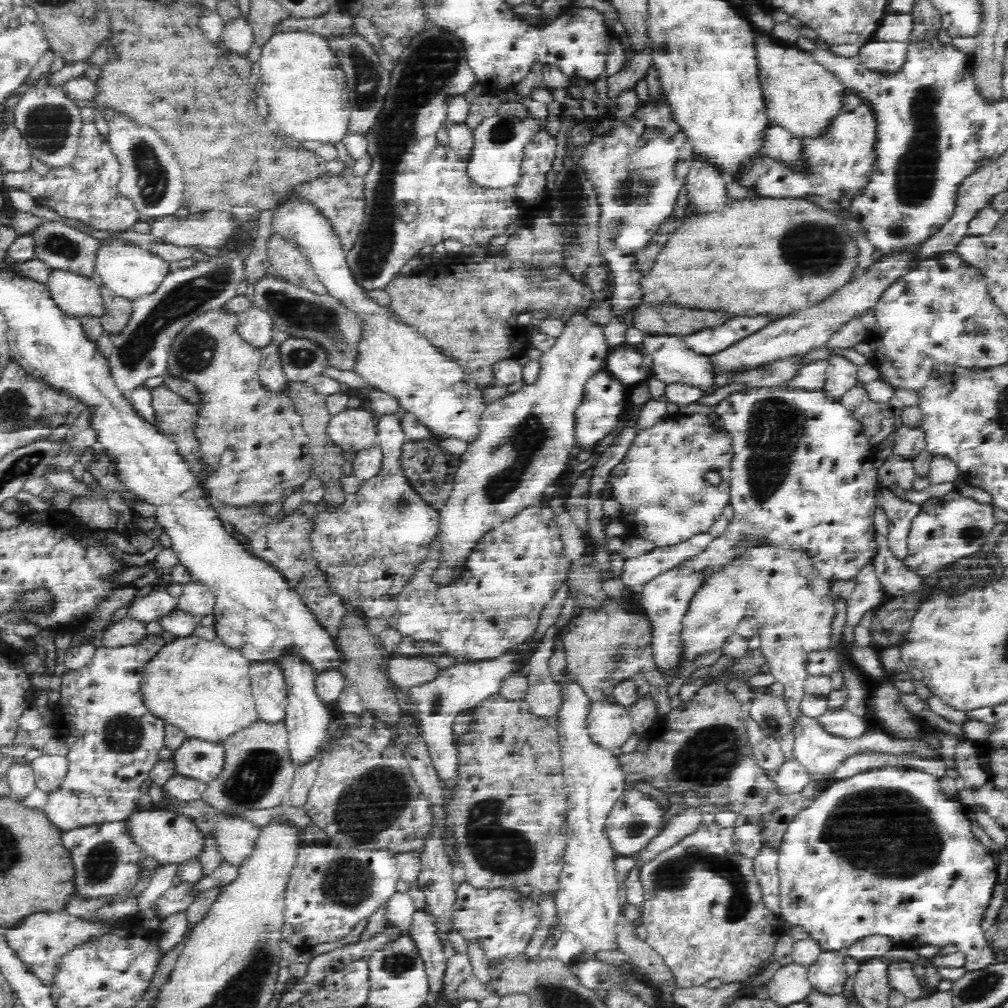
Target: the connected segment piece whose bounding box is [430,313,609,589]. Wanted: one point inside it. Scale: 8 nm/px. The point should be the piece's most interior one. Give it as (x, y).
(524, 440)

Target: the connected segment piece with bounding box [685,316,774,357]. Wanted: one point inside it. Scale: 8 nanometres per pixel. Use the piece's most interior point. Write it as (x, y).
(706, 342)

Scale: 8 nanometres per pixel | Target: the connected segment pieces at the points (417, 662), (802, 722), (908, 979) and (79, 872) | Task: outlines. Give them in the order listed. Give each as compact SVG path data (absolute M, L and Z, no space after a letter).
M394 655L387 668L397 689L418 686L434 680L443 670L422 658Z
M801 712L793 719L792 733L795 739L793 758L804 766L806 772L810 773L812 783L816 783L818 787L826 787L833 782L833 775L836 768L846 758L862 752L890 753L896 755L915 753L922 759L934 759L934 754L931 754L931 750L927 750L927 746L924 746L923 742L895 741L892 738L888 738L886 733L883 733L877 727L868 729L865 733L862 733L860 738L856 738L856 740L846 740L830 734L817 718L804 716Z
M893 962L887 966L889 985L902 993L906 1000L920 1000L928 996L920 985L920 978L913 972L913 964L909 962Z
M125 820L63 831L62 842L70 851L75 868L76 896L88 899L107 897L108 904L129 898L139 879L138 860L143 854L130 840Z

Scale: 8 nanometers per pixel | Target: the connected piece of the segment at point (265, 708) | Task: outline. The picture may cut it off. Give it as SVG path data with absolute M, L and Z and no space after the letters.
M251 662L249 679L259 720L284 721L285 708L289 700L283 670L276 662Z

